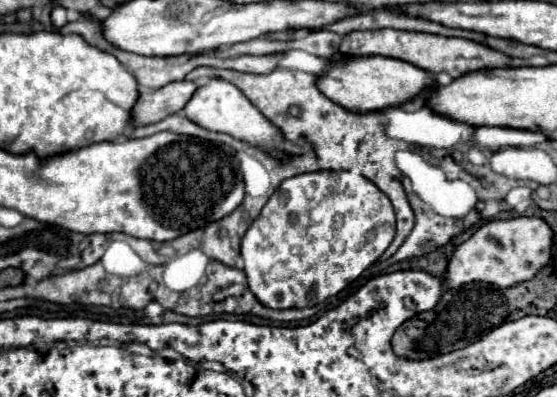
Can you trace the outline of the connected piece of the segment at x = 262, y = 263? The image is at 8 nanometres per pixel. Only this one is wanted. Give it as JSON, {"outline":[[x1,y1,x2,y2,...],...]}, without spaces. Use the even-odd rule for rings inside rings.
{"outline":[[315,171,285,179,241,239,247,285,271,309,311,307,337,295,375,263,395,237,395,211,385,193,353,171]]}

